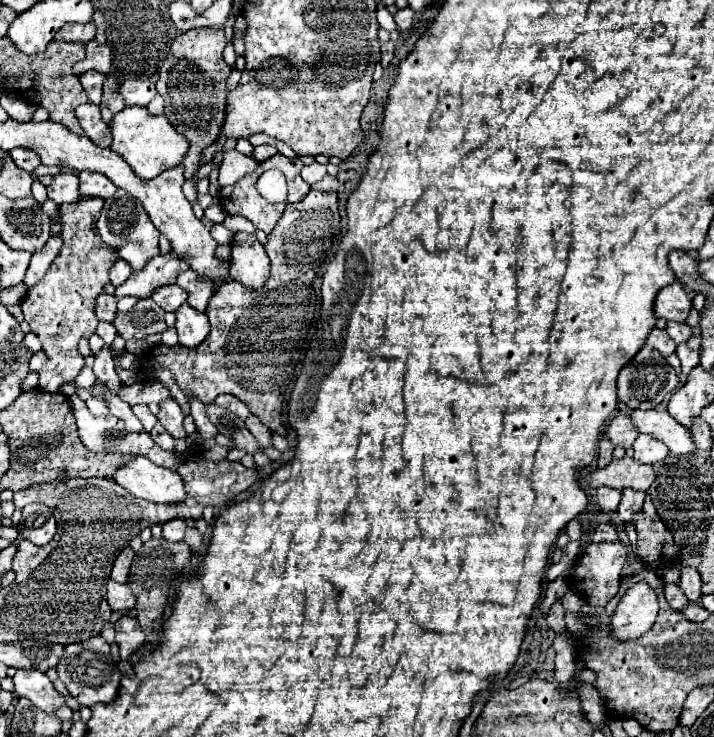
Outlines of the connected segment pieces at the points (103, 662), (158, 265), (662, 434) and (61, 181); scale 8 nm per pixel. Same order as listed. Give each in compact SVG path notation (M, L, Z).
M94 636L92 640L84 642L74 642L64 648L64 654L60 656L60 664L56 666L58 678L66 684L68 692L82 704L82 706L92 706L92 704L108 704L112 698L116 698L118 686L120 686L120 670L116 662L110 656L110 646L102 636Z
M170 250L168 254L158 254L146 264L144 270L136 272L122 286L118 286L114 296L116 298L122 298L122 296L148 298L156 288L164 284L174 284L176 276L188 268L190 264L184 258L180 258L174 250Z
M636 410L632 412L632 422L636 422L640 432L664 442L672 454L692 454L696 450L692 432L666 410Z
M62 172L54 176L52 184L46 188L48 198L56 204L72 204L78 202L78 176L70 172Z

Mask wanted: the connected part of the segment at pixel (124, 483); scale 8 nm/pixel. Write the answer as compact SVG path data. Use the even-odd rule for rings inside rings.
M144 456L124 462L112 478L130 494L150 502L176 504L184 500L184 484L180 476L168 468L156 466Z

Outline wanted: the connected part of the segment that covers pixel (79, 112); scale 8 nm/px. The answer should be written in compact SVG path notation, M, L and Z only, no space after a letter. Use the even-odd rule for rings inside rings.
M80 104L76 108L76 118L84 130L84 134L100 148L108 148L112 144L112 132L108 124L100 116L100 108L96 104Z

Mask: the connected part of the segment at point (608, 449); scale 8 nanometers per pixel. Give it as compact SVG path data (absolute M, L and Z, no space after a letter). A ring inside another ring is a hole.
M604 436L604 438L598 442L598 468L608 466L608 462L612 460L612 452L614 452L614 444Z

